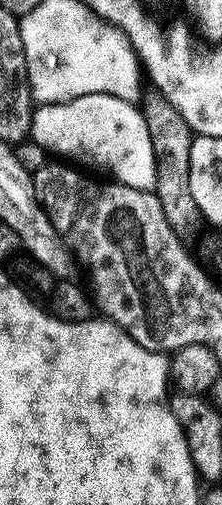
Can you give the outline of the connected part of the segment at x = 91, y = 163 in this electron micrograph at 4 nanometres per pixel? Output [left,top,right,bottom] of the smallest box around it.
[29,93,156,190]

